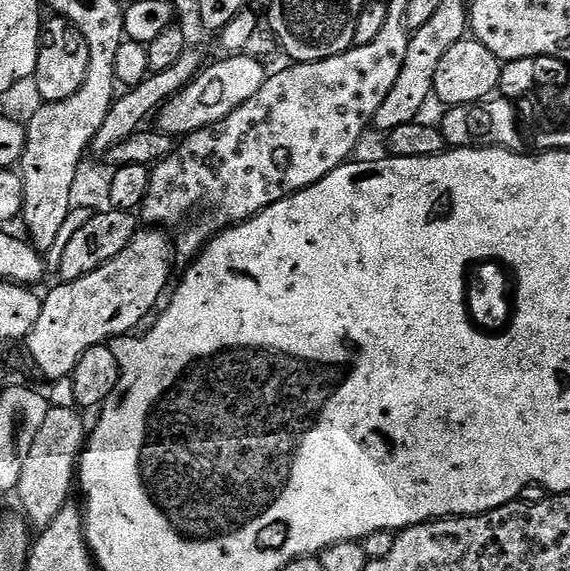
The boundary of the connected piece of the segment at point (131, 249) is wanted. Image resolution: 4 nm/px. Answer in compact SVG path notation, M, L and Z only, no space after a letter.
M138 229L127 249L107 261L107 265L95 269L95 273L87 273L79 281L58 282L57 288L42 298L39 321L27 340L38 373L45 379L68 380L87 349L136 332L137 326L154 314L153 306L160 301L169 283L173 263L173 241L164 230Z

